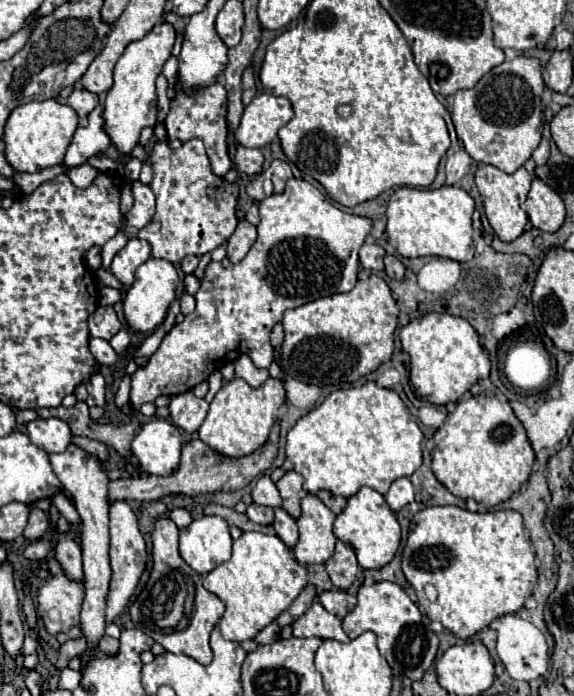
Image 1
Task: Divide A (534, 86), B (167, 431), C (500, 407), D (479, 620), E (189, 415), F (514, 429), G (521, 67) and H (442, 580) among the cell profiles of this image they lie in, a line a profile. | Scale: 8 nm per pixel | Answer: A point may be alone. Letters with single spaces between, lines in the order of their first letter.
A G
B
C F
D H
E

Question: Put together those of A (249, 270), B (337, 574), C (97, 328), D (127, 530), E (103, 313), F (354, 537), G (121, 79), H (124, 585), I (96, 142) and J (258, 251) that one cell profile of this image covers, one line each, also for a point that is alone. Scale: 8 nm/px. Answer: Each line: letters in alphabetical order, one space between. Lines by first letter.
A J
B
C E
D H
F
G
I

